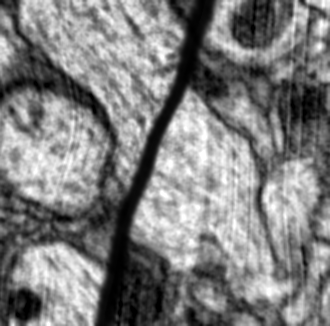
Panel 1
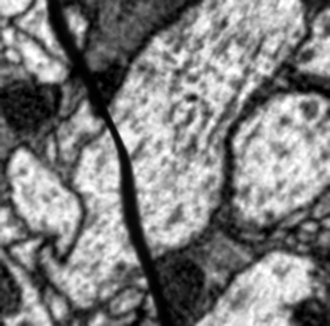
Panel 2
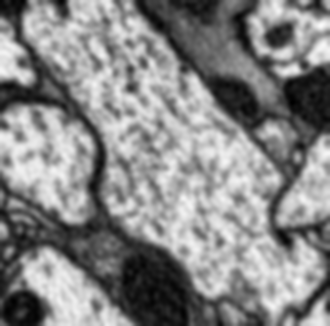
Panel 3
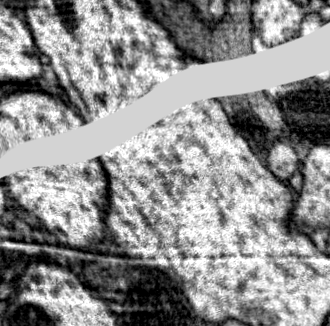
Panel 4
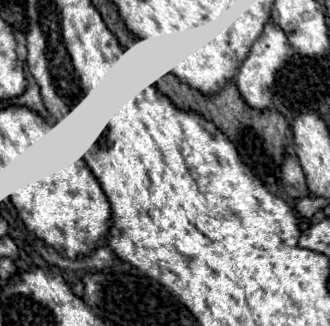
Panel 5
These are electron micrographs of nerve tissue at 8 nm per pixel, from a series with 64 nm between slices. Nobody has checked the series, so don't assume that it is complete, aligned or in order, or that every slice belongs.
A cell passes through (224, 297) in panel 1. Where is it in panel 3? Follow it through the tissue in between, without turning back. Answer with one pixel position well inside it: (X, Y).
(233, 318)

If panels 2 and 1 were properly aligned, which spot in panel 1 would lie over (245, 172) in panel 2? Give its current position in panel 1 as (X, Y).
(93, 169)

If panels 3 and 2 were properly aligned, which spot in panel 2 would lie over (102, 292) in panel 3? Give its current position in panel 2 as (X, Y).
(222, 301)

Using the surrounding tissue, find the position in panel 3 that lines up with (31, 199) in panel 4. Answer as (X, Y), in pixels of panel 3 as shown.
(31, 190)

